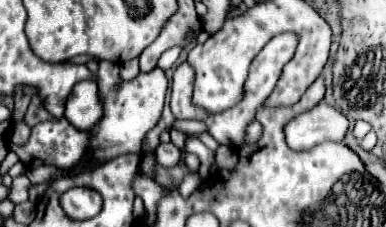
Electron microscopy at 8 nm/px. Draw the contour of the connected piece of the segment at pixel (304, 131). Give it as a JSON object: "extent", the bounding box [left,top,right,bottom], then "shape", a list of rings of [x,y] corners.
{"extent":[285,102,349,150],"shape":[[[319,102],[285,124],[285,142],[293,150],[309,150],[323,142],[341,142],[349,128],[347,118],[333,106]]]}

